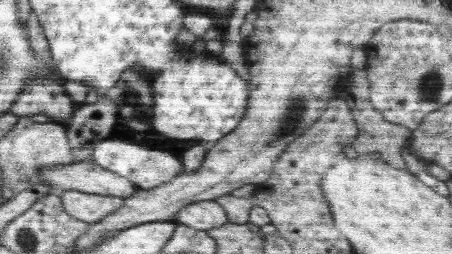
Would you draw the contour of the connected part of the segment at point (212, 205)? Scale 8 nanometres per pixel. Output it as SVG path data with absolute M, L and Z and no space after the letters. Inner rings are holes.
M215 200L189 202L175 215L174 221L204 231L229 222L224 208Z

